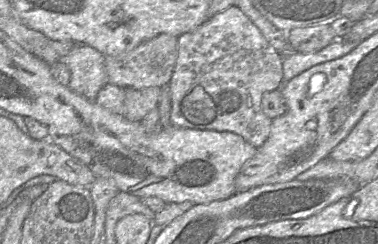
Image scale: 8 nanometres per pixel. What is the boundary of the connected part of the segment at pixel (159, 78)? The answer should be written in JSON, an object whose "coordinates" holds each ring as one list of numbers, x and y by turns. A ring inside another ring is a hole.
{"coordinates":[[160,34,142,42,133,50,117,56,105,56,105,68,108,83,122,88,143,89,165,87,174,72,178,56,178,38,169,34]]}

